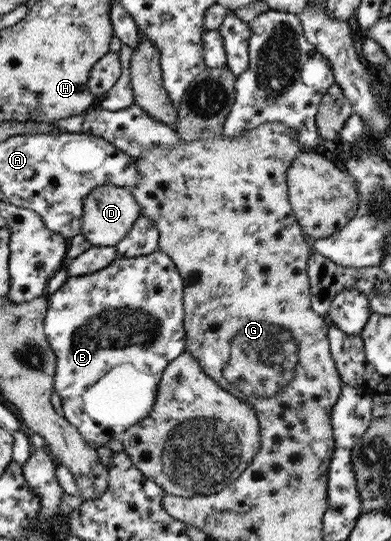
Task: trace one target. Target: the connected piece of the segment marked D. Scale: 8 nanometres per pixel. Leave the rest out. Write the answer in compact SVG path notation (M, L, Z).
M110 183L100 185L84 199L83 237L98 248L116 246L128 235L141 213L140 204L129 189Z

